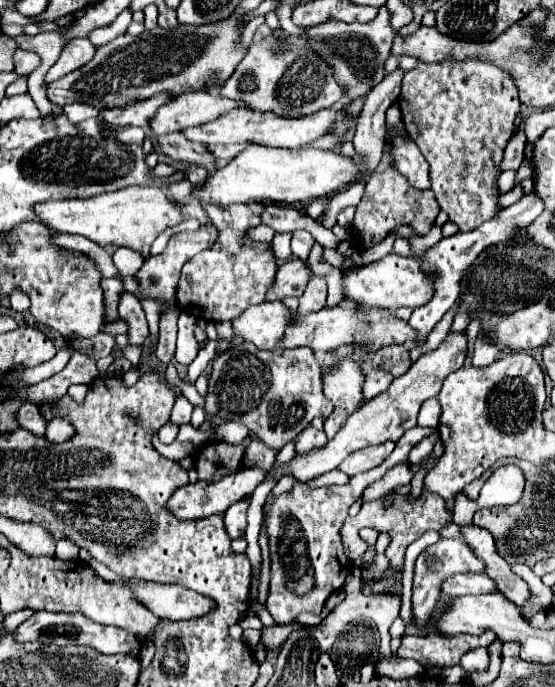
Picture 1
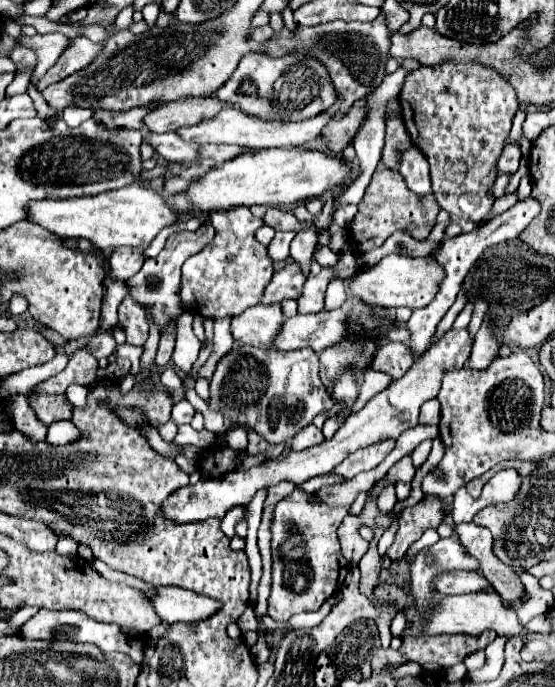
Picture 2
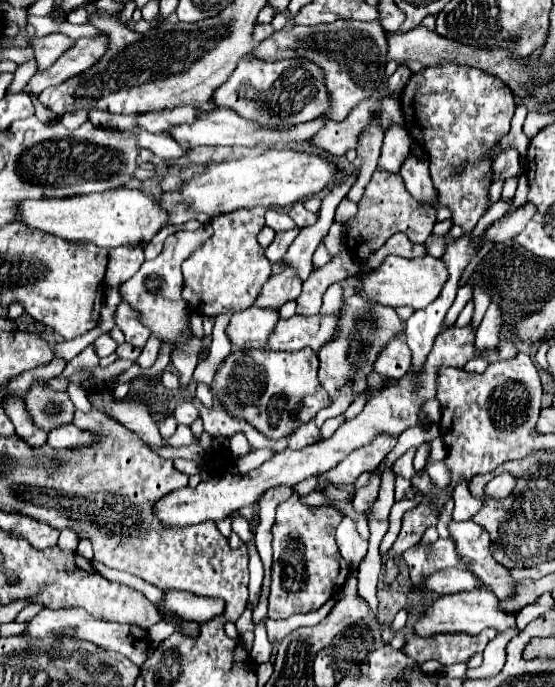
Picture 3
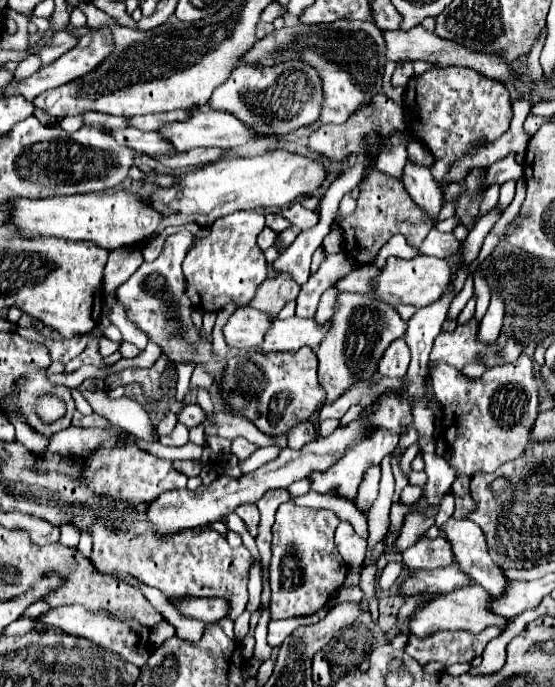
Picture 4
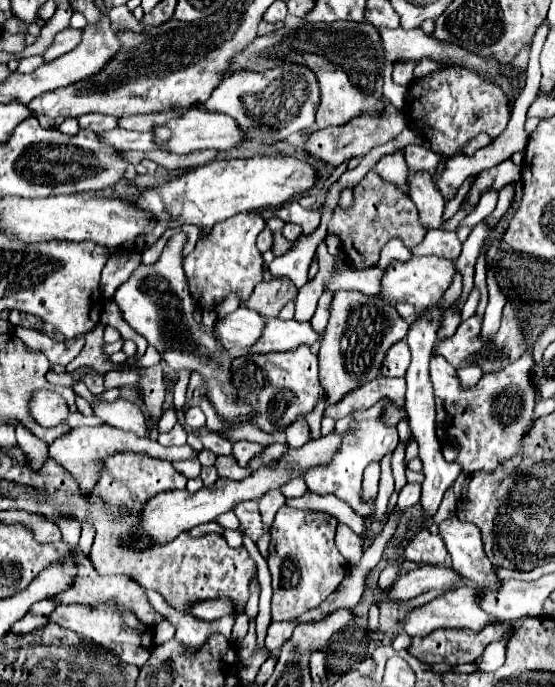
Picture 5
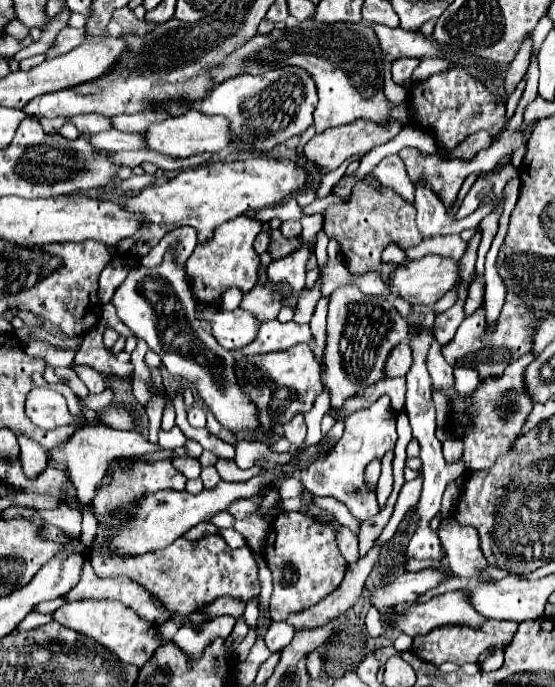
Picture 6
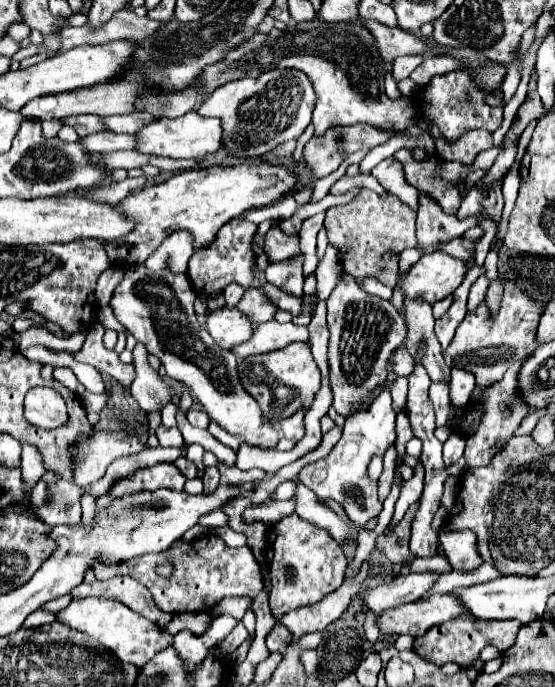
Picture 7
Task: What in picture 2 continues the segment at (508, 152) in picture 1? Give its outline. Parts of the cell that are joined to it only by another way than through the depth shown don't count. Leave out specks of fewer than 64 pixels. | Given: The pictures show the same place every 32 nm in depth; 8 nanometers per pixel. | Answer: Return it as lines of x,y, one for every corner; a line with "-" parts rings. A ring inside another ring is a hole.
506,144
500,160
498,160
498,174
504,174
504,172
516,172
518,166
520,166
520,158
522,158
522,152
520,152
520,144

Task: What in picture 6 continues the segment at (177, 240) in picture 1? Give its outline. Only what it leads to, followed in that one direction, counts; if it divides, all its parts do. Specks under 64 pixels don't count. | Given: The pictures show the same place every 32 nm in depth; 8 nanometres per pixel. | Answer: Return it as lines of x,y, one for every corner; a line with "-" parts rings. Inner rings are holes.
168,250
162,264
156,268
136,266
130,270
128,278
114,292
112,304
120,320
162,358
170,374
182,376
188,382
196,382
196,392
204,404
214,412
218,422
230,432
256,430
258,412
256,406
240,392
234,376
234,356
232,352
220,348
214,336
196,318
196,300
188,288
184,270
176,262
174,250

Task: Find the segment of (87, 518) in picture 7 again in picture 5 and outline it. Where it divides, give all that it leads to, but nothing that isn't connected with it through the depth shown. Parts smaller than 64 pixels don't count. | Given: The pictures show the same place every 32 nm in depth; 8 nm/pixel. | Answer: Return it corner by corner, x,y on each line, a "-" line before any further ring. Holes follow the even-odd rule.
98,426
98,428
72,428
70,432
58,436
52,444
50,444
50,456
54,460
58,460
60,464
64,464
66,470
70,470
74,474
74,480
80,480
80,488
82,490
92,490
92,484
94,484
94,478
96,474
100,472
102,464
104,464
104,458
108,454
114,454
114,452
140,452
140,454
150,454
154,458
162,458
162,460
188,460
188,458
198,458
198,452
184,444
180,448
166,448
154,440
148,440
148,438
140,438
132,432
124,432
124,430
118,430
118,428
112,428
112,426
-
84,522
81,527
82,530
78,543
78,548
86,556
88,556
94,540
95,528
91,522

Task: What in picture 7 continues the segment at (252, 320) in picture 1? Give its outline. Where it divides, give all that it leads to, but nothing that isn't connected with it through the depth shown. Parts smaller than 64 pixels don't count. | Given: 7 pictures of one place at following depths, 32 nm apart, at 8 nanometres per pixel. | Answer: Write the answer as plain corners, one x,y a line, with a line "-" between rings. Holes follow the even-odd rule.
222,308
222,310
210,312
206,326
210,336
216,340
216,344
226,350
242,342
248,342
256,328
256,324
238,308
232,308
232,310

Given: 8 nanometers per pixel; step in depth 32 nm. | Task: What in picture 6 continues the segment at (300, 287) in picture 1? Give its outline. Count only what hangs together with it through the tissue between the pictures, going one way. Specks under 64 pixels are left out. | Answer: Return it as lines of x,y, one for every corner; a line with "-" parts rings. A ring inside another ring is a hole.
274,282
256,284
256,288
252,288
248,296
244,296
240,308
260,316
260,320
266,322
278,316
282,302
288,296
292,296
292,288
288,288
288,284
274,284

